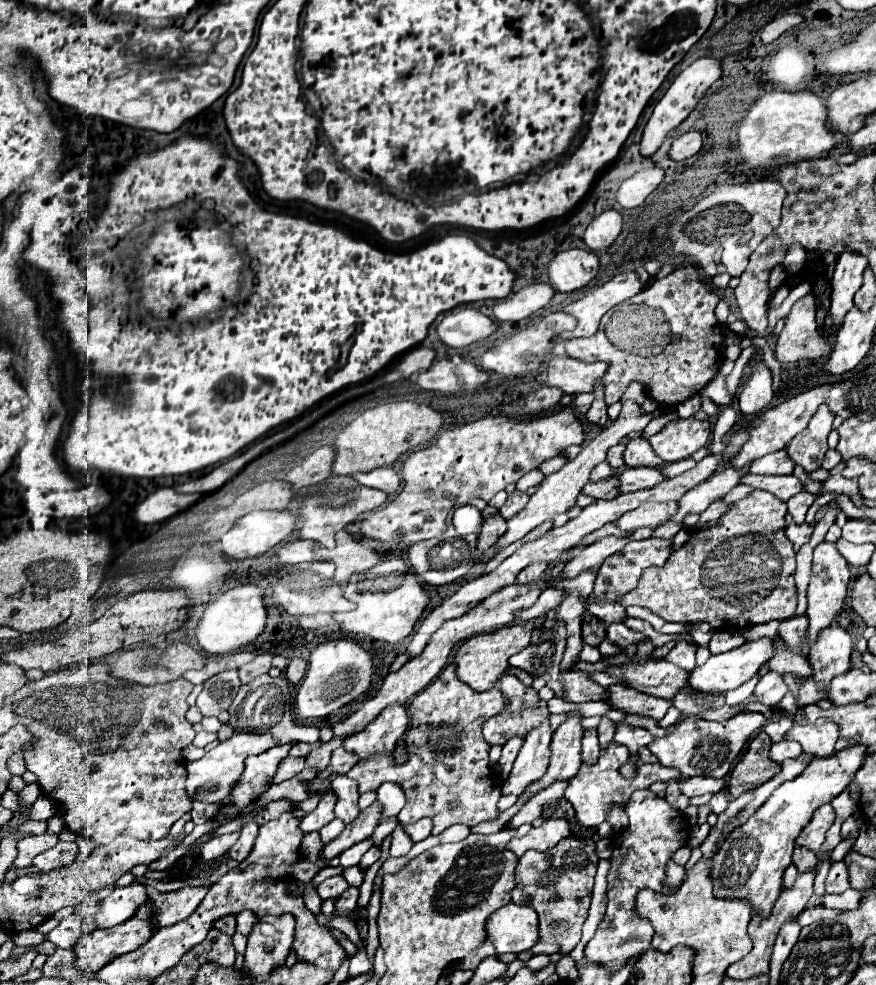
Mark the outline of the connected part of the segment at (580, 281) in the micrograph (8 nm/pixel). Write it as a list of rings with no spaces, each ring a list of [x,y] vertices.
[[[565,250],[557,252],[547,264],[547,276],[557,292],[573,292],[587,286],[599,270],[599,258],[587,250]]]

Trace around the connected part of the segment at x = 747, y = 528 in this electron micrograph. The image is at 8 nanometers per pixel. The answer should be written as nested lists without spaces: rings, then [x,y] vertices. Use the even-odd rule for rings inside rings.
[[[753,490],[747,498],[733,502],[731,510],[715,526],[693,532],[661,568],[647,568],[637,588],[623,594],[617,604],[643,606],[667,622],[697,624],[703,620],[715,630],[727,632],[743,630],[749,624],[791,618],[797,608],[795,550],[783,530],[785,514],[785,502],[769,492]],[[719,566],[729,566],[733,572],[721,574]]]

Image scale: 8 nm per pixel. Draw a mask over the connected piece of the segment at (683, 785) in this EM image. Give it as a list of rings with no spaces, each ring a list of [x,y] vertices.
[[[693,776],[689,780],[679,782],[679,788],[687,798],[693,798],[693,796],[701,796],[701,794],[707,794],[707,792],[721,792],[725,788],[725,780]]]

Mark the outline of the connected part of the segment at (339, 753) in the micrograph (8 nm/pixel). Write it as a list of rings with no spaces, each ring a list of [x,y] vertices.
[[[339,746],[337,750],[333,750],[333,758],[329,762],[329,768],[325,772],[321,772],[321,778],[331,776],[333,772],[349,772],[355,764],[357,764],[357,754]]]

